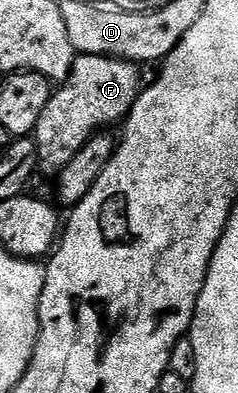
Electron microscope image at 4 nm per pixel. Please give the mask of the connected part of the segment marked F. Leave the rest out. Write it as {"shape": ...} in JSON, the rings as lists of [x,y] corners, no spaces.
{"shape":[[[78,54],[70,75],[52,92],[37,127],[33,140],[39,156],[38,168],[57,175],[89,143],[89,139],[100,131],[110,130],[127,120],[135,100],[145,88],[145,80],[139,74],[140,66],[133,61],[120,61],[118,57]]]}

